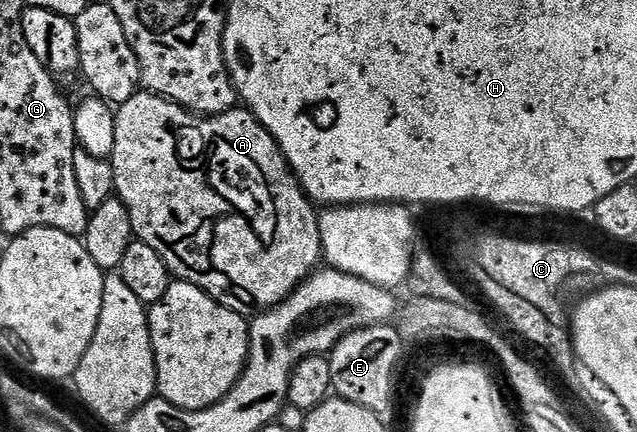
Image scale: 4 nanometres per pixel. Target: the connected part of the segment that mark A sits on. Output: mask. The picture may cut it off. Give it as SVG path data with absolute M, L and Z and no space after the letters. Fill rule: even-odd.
M141 92L135 94L130 100L126 100L126 104L119 106L115 115L116 135L110 161L114 168L116 194L130 212L133 235L139 241L150 244L150 248L154 248L154 252L158 252L158 256L162 256L162 260L166 260L169 270L179 281L189 282L202 288L211 298L227 300L232 304L245 302L248 306L257 306L257 311L263 312L271 310L273 306L283 304L304 281L316 273L324 256L317 207L304 193L300 181L296 179L291 164L286 160L286 156L274 140L274 136L270 136L268 129L252 115L251 110L237 108L228 110L224 114L197 116L185 110L183 106L179 106L177 102L171 102L168 98Z

